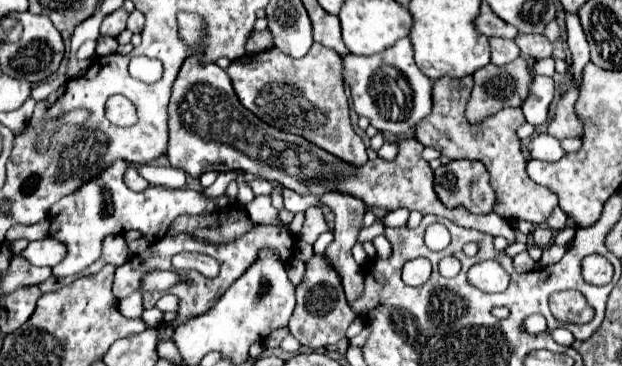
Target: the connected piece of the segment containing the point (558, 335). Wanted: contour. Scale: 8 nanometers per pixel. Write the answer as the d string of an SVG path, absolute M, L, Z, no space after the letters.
M564 327L552 331L551 334L558 344L566 347L570 347L575 340L572 333Z

